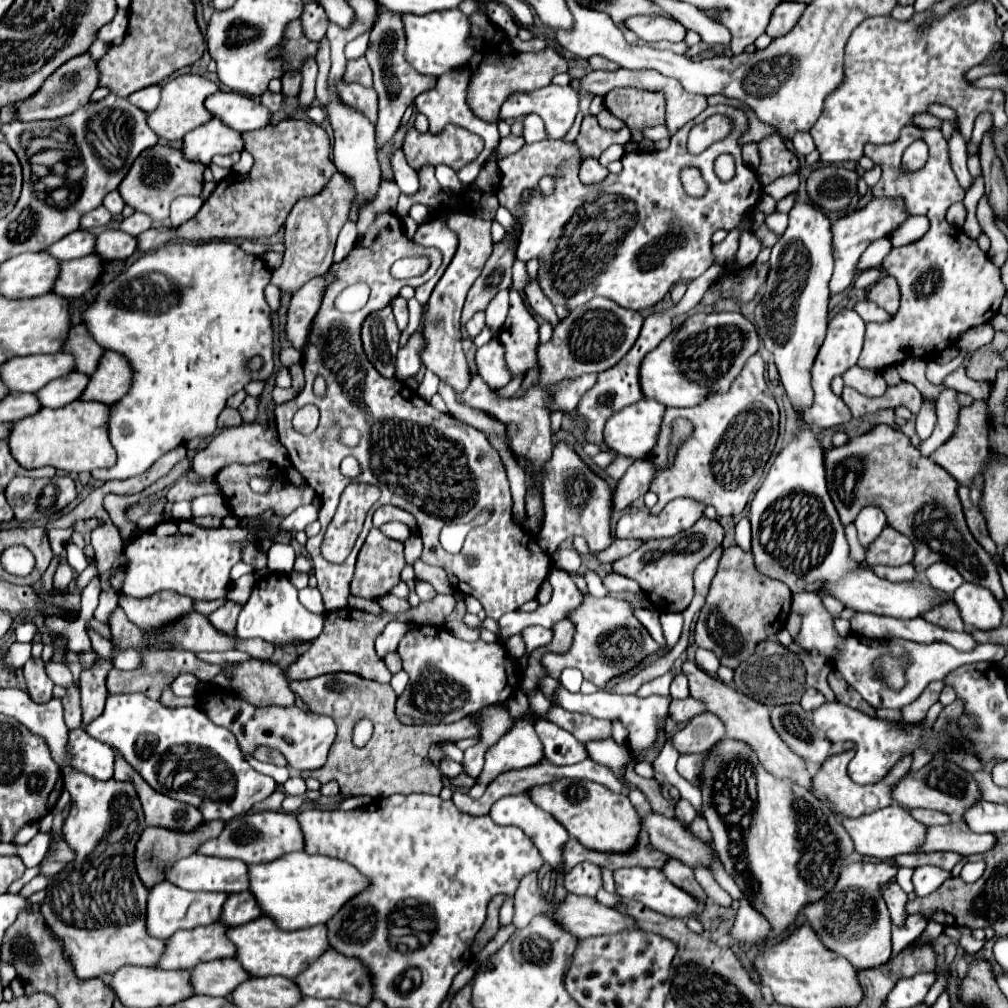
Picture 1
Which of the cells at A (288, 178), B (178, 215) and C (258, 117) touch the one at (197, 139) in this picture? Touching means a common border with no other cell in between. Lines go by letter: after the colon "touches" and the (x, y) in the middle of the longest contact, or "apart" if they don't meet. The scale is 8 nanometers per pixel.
A: touches (243, 141)
B: apart
C: touches (227, 125)

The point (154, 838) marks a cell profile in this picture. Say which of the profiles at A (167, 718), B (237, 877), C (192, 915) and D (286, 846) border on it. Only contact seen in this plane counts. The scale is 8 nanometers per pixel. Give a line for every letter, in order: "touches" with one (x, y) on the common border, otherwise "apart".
A: touches (216, 819)
B: touches (175, 862)
C: touches (155, 884)
D: touches (211, 837)

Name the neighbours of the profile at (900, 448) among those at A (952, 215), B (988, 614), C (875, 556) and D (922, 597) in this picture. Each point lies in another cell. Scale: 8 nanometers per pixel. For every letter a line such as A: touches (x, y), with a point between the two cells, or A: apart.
A: apart
B: touches (985, 588)
C: touches (907, 536)
D: touches (828, 492)

